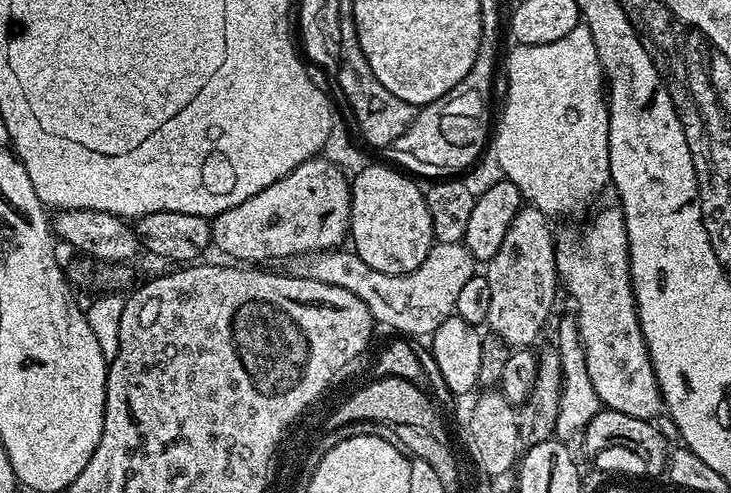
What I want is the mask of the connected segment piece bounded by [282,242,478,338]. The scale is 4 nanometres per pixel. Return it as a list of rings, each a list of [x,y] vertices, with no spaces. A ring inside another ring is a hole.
[[[462,242],[433,243],[422,266],[401,276],[382,274],[382,270],[366,266],[366,262],[362,262],[356,251],[343,252],[344,250],[343,247],[337,246],[326,252],[303,252],[297,256],[289,256],[283,261],[282,268],[287,275],[294,278],[317,280],[326,282],[326,286],[342,286],[342,290],[350,290],[354,298],[362,298],[362,302],[366,302],[377,325],[385,324],[386,327],[393,328],[396,331],[394,333],[408,338],[431,337],[432,333],[438,330],[438,326],[446,322],[446,318],[454,315],[462,286],[478,272],[477,260]]]

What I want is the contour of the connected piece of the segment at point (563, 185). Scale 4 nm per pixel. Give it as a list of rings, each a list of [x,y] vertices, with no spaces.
[[[581,22],[566,34],[566,38],[558,38],[558,42],[545,44],[516,44],[513,52],[508,56],[508,93],[504,96],[504,109],[500,112],[500,121],[494,124],[494,135],[490,140],[490,152],[496,155],[496,164],[500,167],[499,175],[503,179],[514,182],[518,186],[521,197],[531,207],[549,214],[564,216],[567,212],[580,212],[600,191],[609,187],[612,175],[610,174],[610,150],[608,149],[608,101],[606,99],[606,81],[600,66],[598,50],[594,46],[594,34],[590,34],[587,24]]]

